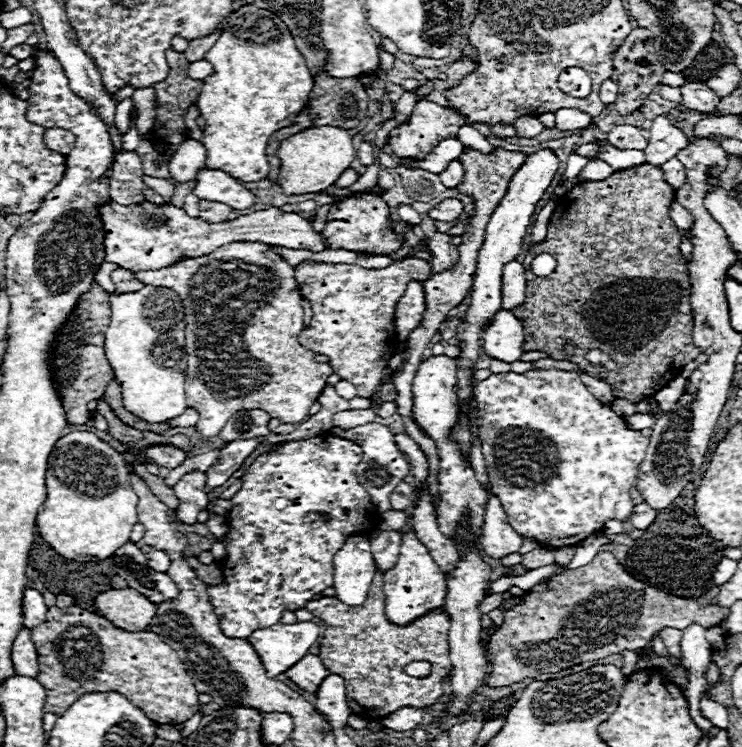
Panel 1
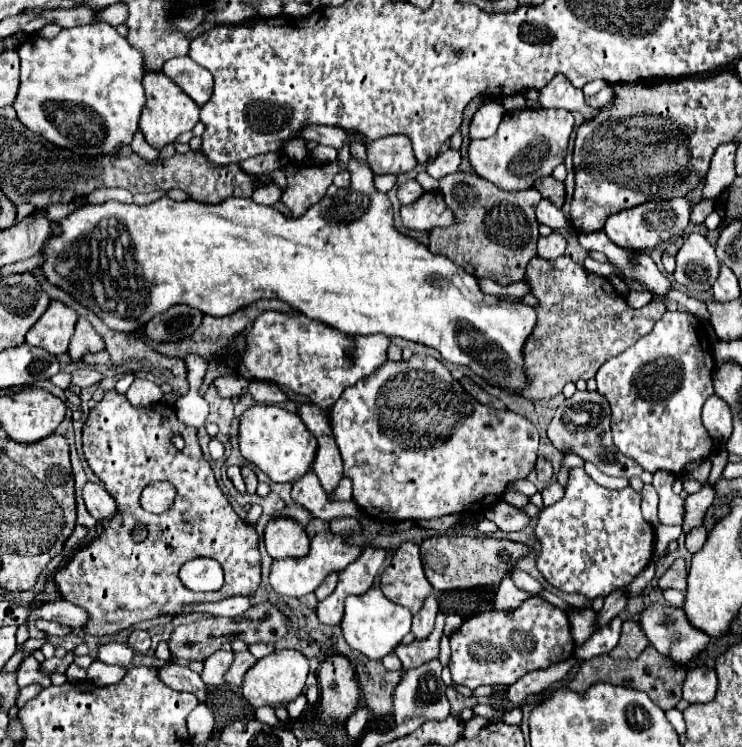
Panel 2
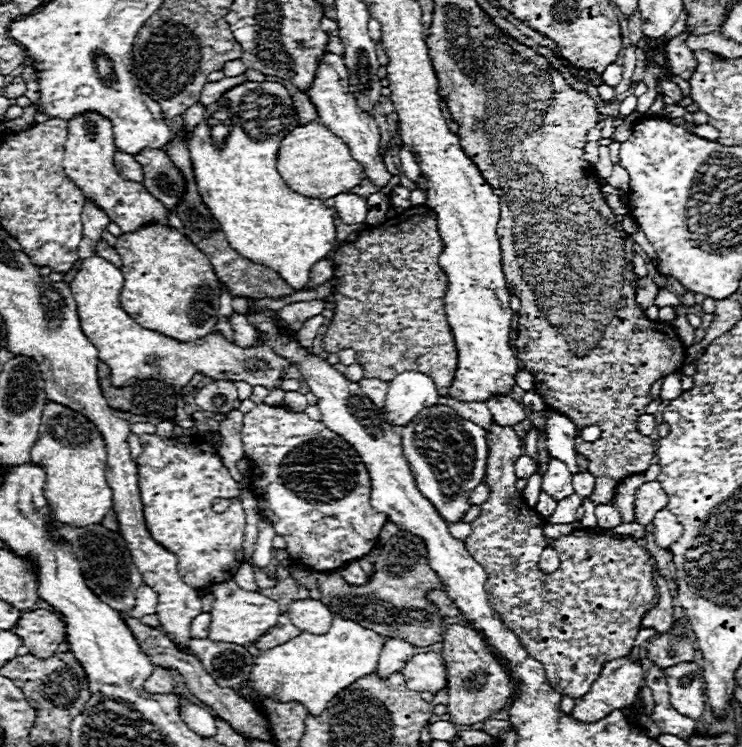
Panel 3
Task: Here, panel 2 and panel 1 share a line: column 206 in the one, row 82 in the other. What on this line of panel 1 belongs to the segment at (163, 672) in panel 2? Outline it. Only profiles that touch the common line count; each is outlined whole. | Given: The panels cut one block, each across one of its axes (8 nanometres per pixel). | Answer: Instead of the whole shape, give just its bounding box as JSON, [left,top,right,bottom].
[680,82,720,116]

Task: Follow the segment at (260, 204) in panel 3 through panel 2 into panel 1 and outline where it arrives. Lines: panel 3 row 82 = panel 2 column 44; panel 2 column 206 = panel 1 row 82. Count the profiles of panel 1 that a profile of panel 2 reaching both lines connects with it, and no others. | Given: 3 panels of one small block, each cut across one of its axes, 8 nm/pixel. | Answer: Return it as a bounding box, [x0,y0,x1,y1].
[196,4,314,182]

